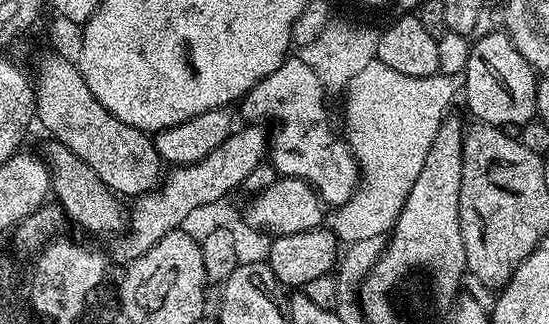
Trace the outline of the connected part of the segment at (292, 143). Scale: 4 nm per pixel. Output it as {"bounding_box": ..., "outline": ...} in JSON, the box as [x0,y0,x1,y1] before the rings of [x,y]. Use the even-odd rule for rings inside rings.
{"bounding_box":[241,58,360,209],"outline":[[[287,58],[268,78],[261,80],[247,92],[241,101],[242,112],[250,122],[275,120],[287,128],[286,136],[273,137],[268,152],[269,163],[273,164],[279,177],[291,176],[305,180],[314,187],[323,205],[331,209],[341,208],[360,183],[358,163],[349,144],[341,135],[334,133],[330,116],[326,113],[328,92],[316,74],[299,58]]]}

